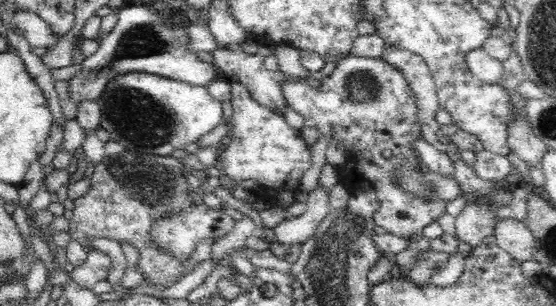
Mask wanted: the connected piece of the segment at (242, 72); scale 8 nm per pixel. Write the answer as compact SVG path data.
M248 34L242 43L235 45L224 45L223 47L218 47L218 49L213 52L213 64L220 70L221 74L226 74L225 76L232 77L232 80L237 80L241 82L250 91L252 98L256 99L257 103L262 106L268 107L268 109L274 110L276 113L284 112L285 106L287 104L284 93L282 93L282 87L280 84L284 80L290 80L296 82L296 77L288 77L284 75L282 71L273 71L267 69L265 66L265 57L256 54L248 54L244 52L243 43L252 44L255 42L254 36Z

